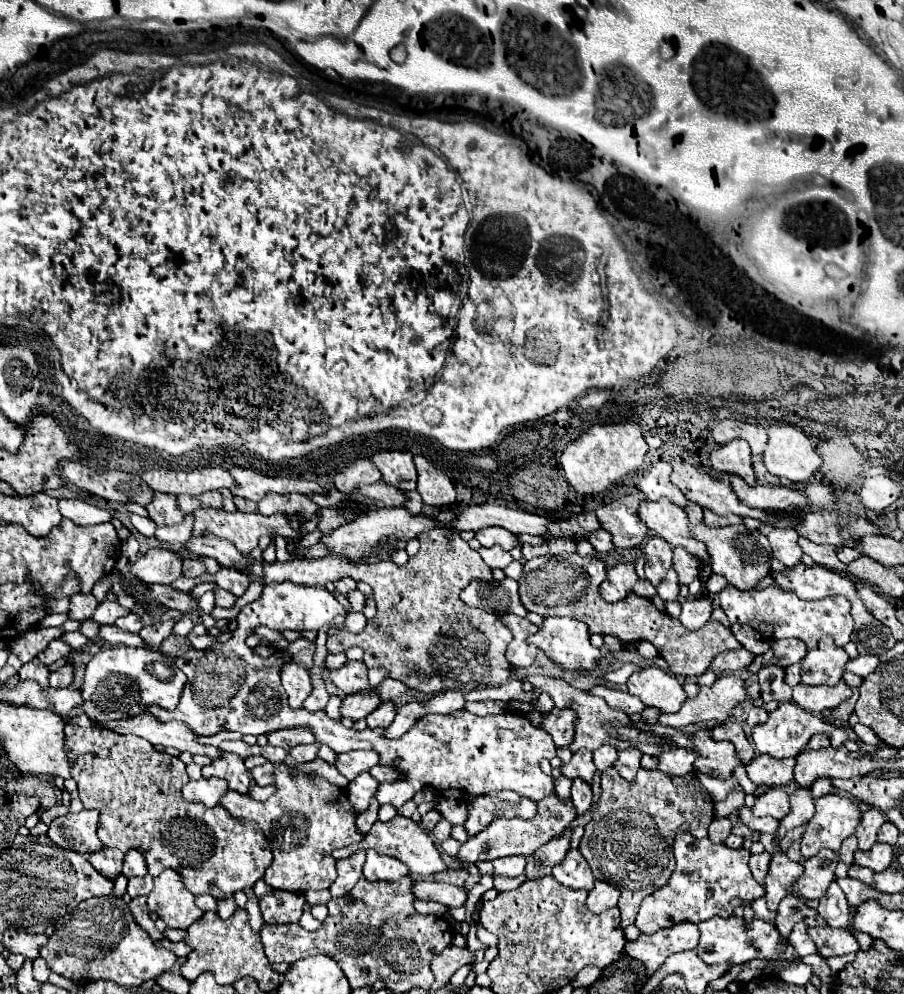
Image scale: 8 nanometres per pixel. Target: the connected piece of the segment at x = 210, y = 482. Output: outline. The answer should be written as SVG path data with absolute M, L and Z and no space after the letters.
M199 467L193 471L165 471L165 469L147 469L141 473L143 481L147 481L159 493L173 495L201 495L205 491L221 491L237 487L237 481L229 471L221 467Z

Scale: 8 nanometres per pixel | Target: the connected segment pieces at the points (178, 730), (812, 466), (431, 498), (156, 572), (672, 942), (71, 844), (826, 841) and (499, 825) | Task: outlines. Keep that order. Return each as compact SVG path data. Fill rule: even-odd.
M149 713L123 719L123 721L93 721L97 725L103 725L107 729L113 729L121 735L137 735L147 739L153 745L163 745L163 747L177 747L179 751L189 751L191 755L205 755L209 759L219 759L223 751L219 747L203 745L199 743L199 735L191 731L183 721L169 721L161 723L159 719L151 717Z
M773 425L767 429L767 435L769 435L769 443L767 443L765 457L763 457L767 471L791 483L809 483L823 463L817 449L811 445L809 437L793 425Z
M415 455L415 467L419 473L417 491L421 493L425 505L445 507L455 503L455 487L445 473L441 473L421 455Z
M149 549L131 565L131 573L149 585L171 585L173 581L183 577L183 565L181 557L169 549Z
M683 921L669 929L661 929L655 935L639 935L637 941L625 945L625 953L639 959L647 967L647 975L653 975L665 959L679 951L691 951L697 947L699 929L695 923Z
M83 809L81 813L67 813L53 819L47 835L55 845L89 857L91 853L103 849L103 843L97 837L97 823L99 811Z
M829 793L825 797L819 797L815 799L815 817L807 823L807 831L801 839L801 853L809 859L813 855L817 855L819 849L827 847L827 849L835 849L839 851L841 843L851 837L857 829L857 825L861 823L861 807L859 803L853 799L853 797L843 797L843 795L837 795L837 793Z
M553 793L539 801L539 813L531 819L495 819L489 827L485 827L481 833L469 837L461 849L459 849L459 861L465 863L477 863L477 861L493 861L497 857L507 857L507 855L531 855L535 853L541 845L557 837L571 821L575 819L575 807L571 801L561 803L559 797Z

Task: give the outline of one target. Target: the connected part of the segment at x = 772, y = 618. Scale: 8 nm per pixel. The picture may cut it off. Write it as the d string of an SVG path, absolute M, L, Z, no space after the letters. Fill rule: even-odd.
M727 585L727 589L719 593L719 601L731 625L733 623L749 625L771 641L783 639L783 637L795 637L795 639L801 639L807 645L807 649L813 649L813 645L819 643L823 635L829 635L835 641L835 645L845 647L853 631L853 617L849 613L851 603L839 595L825 597L819 601L805 601L805 599L799 599L793 591L785 591L777 585L761 589L761 591L751 591L751 593L735 589L733 585Z

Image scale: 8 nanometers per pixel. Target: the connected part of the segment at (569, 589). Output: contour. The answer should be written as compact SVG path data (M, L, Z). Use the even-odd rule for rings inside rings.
M577 553L555 555L555 557L535 557L525 561L523 575L519 579L519 595L523 605L531 613L543 617L567 615L589 625L589 633L615 635L621 641L639 643L649 641L657 647L659 655L669 663L669 669L675 675L701 675L709 669L711 661L725 651L741 649L741 643L733 633L719 621L707 621L699 631L689 631L677 619L657 611L651 599L631 593L627 599L617 603L607 603L599 595L599 585L607 577L606 566L597 557L581 557Z

